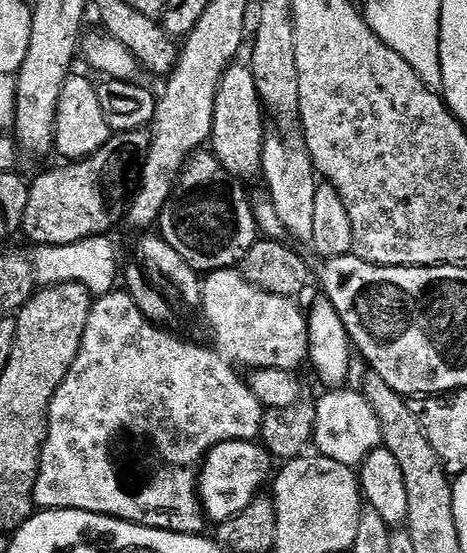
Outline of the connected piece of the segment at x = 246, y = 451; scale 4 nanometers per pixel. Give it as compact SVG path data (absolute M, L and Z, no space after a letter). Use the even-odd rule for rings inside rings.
M249 439L224 441L206 454L198 481L198 496L202 498L202 510L207 520L215 524L236 517L254 499L259 498L262 486L267 486L272 475L272 456L261 442Z

